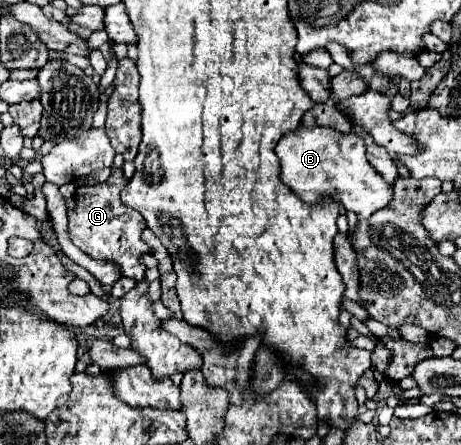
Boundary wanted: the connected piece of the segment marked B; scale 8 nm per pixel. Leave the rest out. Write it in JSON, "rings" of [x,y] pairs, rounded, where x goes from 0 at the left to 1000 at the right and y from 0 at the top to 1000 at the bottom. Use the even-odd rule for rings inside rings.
{"rings":[[[649,285],[605,317],[601,353],[610,357],[610,407],[666,456],[696,452],[705,438],[731,447],[740,434],[740,461],[748,461],[753,474],[766,470],[779,492],[800,492],[818,470],[835,470],[852,447],[852,416],[805,380],[792,353],[792,321],[770,299],[744,303],[714,285]],[[779,416],[792,420],[792,456],[779,456],[779,447],[770,447],[774,438],[753,434]]]}

